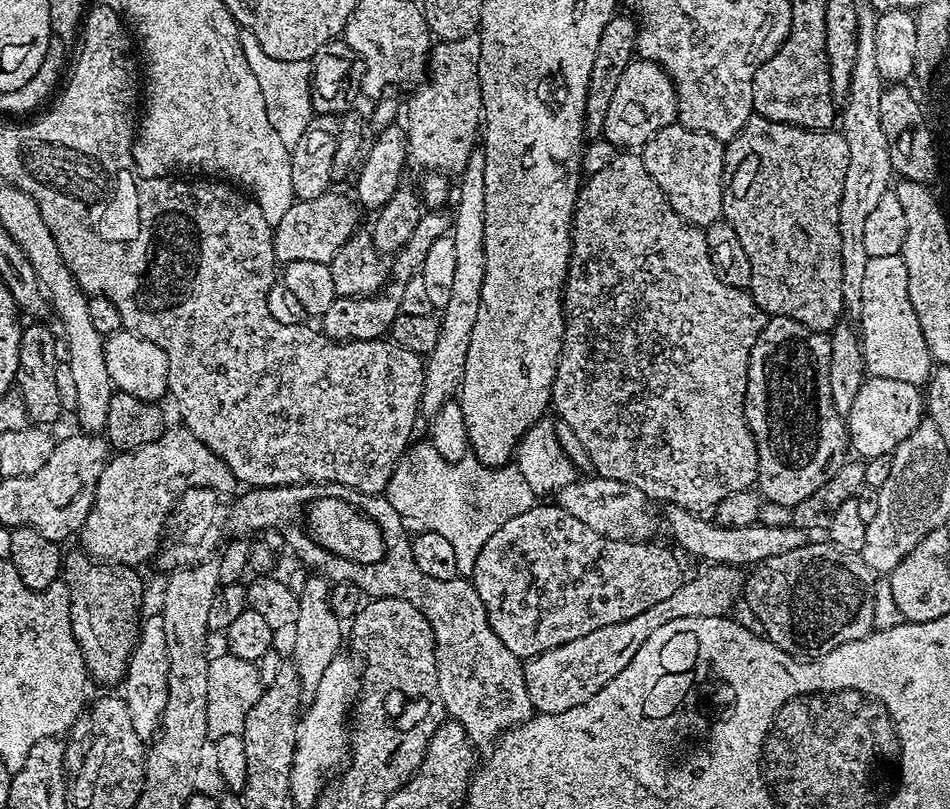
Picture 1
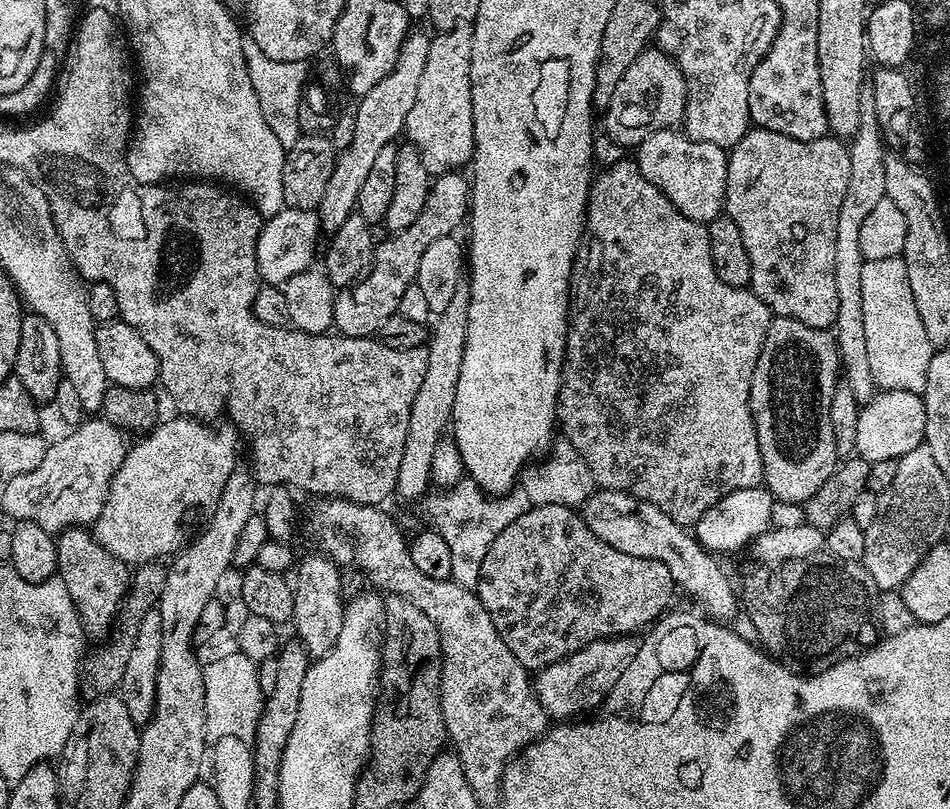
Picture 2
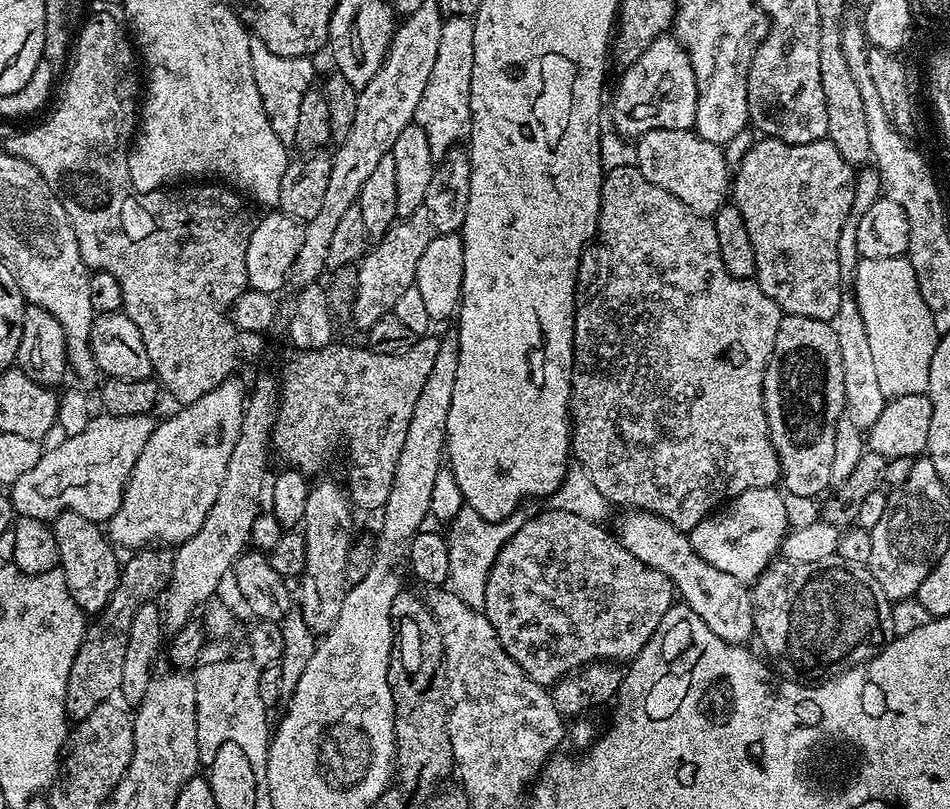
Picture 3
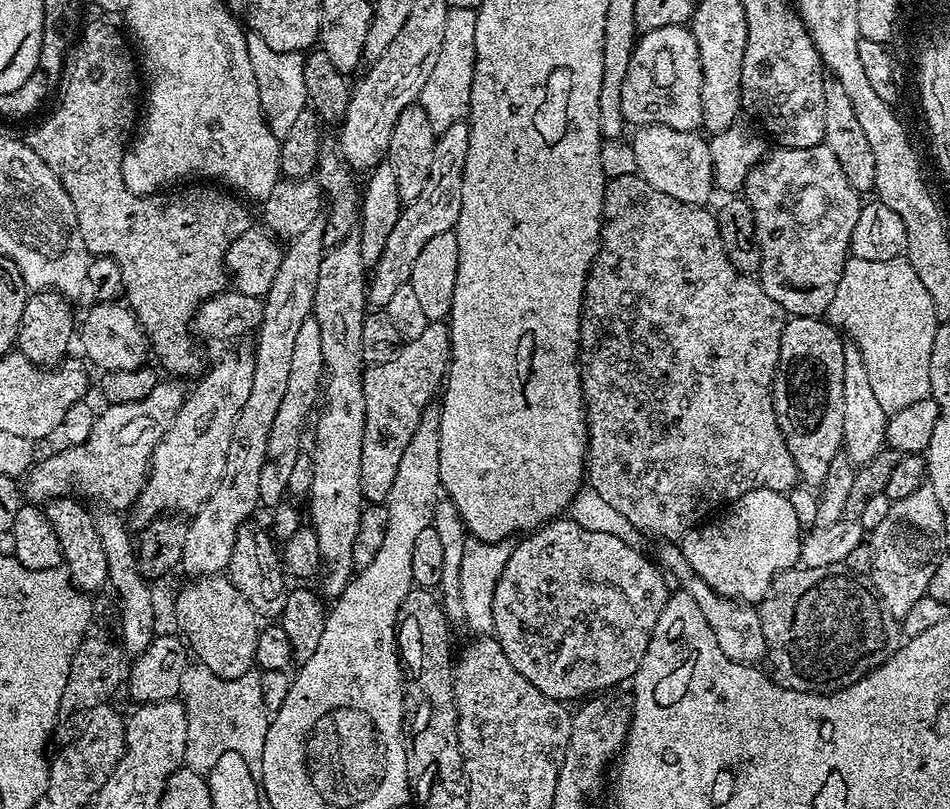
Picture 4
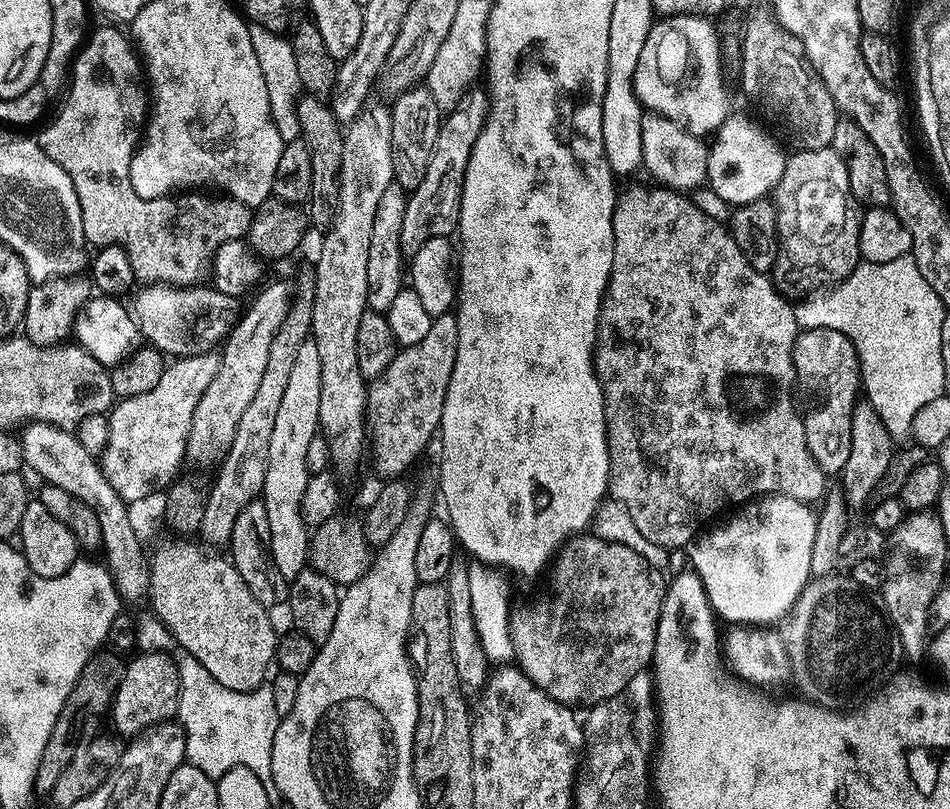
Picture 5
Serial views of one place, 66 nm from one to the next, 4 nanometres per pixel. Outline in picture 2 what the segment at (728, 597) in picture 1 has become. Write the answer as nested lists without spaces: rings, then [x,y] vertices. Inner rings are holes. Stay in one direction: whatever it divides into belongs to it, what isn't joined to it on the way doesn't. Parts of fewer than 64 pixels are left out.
[[[632,634],[609,636],[588,643],[564,660],[535,673],[532,681],[536,697],[554,720],[568,720],[585,713],[584,710],[595,709],[603,703],[610,690],[614,690],[618,678],[626,674],[626,666],[634,662],[639,649],[640,640]]]

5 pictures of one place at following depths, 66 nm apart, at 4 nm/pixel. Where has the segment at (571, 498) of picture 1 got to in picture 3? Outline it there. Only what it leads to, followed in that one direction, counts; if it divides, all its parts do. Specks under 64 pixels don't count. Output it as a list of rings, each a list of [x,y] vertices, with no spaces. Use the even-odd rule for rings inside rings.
[[[640,509],[629,511],[626,515],[628,516],[623,518],[620,524],[620,532],[618,531],[618,539],[623,547],[634,554],[640,562],[645,562],[646,565],[655,569],[662,569],[663,573],[672,580],[673,589],[679,594],[683,603],[694,610],[714,634],[718,634],[728,644],[740,646],[749,643],[748,640],[753,639],[756,628],[756,615],[753,614],[753,600],[749,587],[743,581],[734,578],[732,574],[720,571],[702,559],[694,550],[687,533],[674,527],[668,520]]]

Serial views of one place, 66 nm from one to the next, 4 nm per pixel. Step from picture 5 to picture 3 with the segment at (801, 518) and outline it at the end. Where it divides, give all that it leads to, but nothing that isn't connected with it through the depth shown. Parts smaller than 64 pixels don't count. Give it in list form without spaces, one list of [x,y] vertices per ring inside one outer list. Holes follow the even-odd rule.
[[[775,487],[746,490],[727,505],[729,508],[725,516],[710,514],[698,522],[698,526],[687,533],[694,550],[711,566],[732,574],[737,580],[757,580],[777,559],[781,544],[790,531],[785,497],[780,497],[776,491]]]

